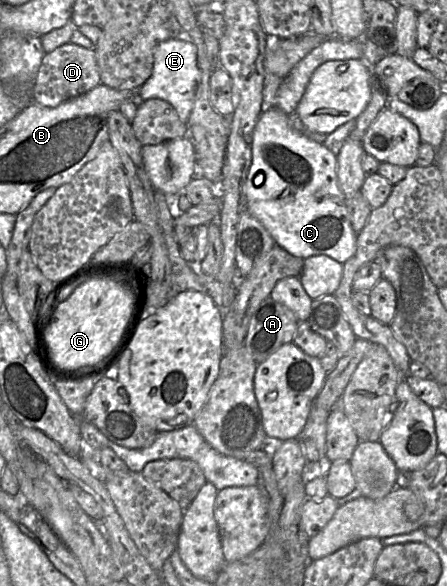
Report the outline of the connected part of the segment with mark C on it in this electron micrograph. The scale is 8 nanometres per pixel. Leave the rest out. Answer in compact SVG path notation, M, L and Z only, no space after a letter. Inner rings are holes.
M279 107L262 111L254 128L252 139L252 162L244 185L247 199L247 211L258 219L275 243L290 254L307 258L313 255L326 255L344 263L356 252L357 233L349 220L346 198L341 191L337 178L337 156L324 144L318 143L296 131L289 115ZM263 173L260 186L254 184L254 178Z

